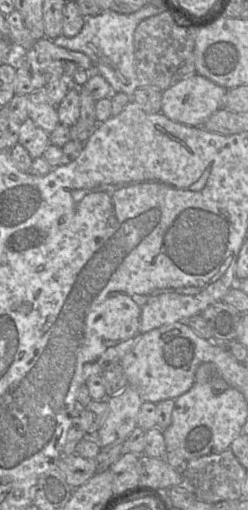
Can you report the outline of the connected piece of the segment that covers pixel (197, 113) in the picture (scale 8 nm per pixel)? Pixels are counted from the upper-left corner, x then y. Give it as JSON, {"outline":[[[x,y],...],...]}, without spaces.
{"outline":[[[192,74],[162,92],[161,113],[169,120],[189,127],[203,127],[203,124],[216,111],[222,108],[227,89],[199,74]]]}

